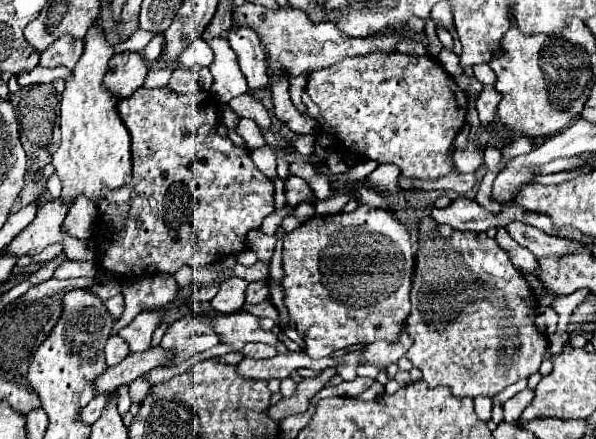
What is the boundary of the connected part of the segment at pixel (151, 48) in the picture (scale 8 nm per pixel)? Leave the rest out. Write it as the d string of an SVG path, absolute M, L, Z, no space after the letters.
M155 35L147 45L145 45L145 49L141 51L141 55L145 57L145 61L155 61L157 57L159 57L159 53L161 53L161 47L163 47L163 35Z

